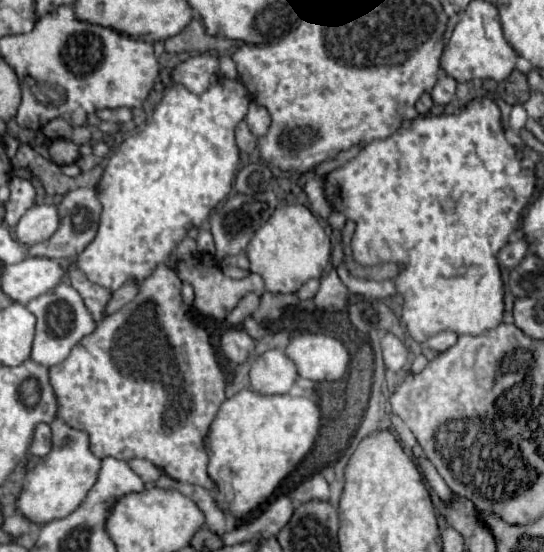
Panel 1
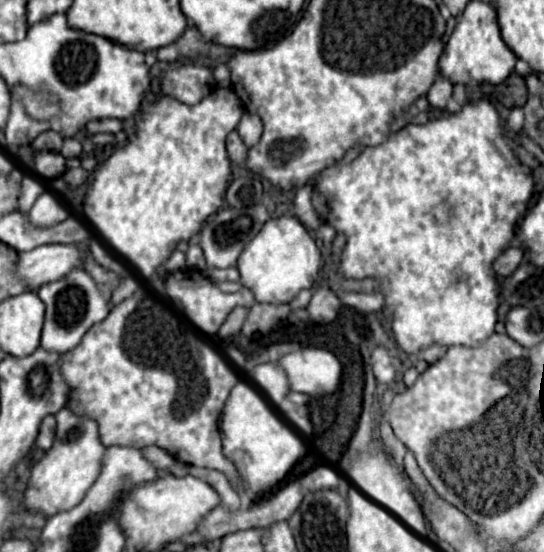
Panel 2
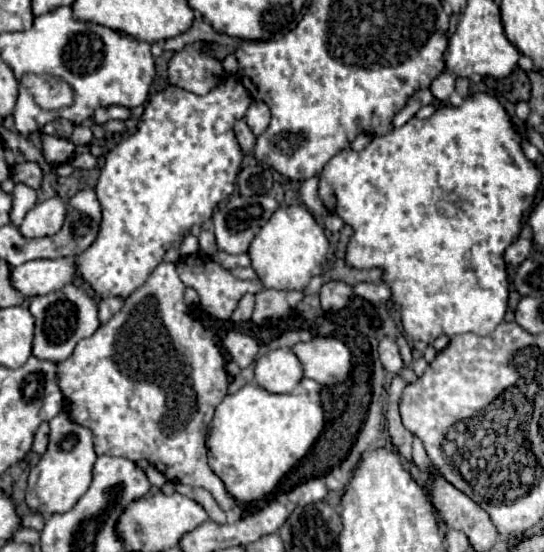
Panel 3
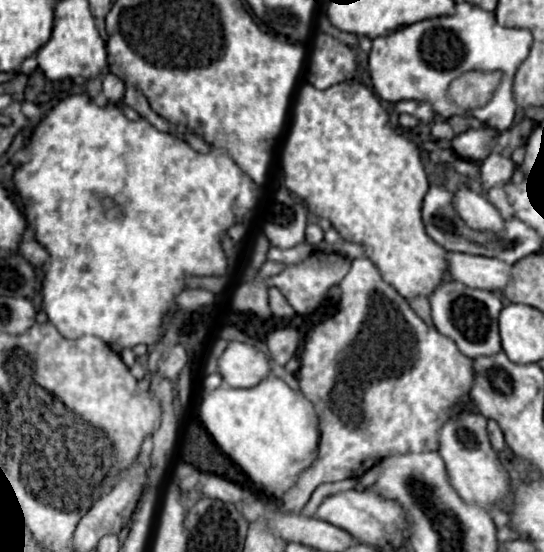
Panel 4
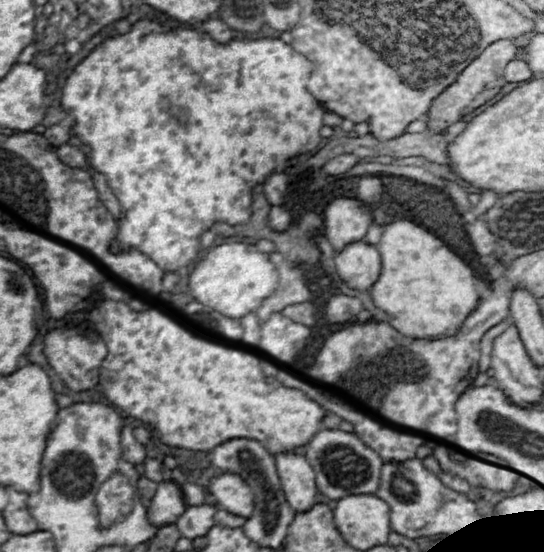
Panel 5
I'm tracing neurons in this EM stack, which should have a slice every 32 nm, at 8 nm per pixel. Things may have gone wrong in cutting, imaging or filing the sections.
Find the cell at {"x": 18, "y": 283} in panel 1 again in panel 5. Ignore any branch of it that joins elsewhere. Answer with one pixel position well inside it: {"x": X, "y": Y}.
{"x": 298, "y": 480}

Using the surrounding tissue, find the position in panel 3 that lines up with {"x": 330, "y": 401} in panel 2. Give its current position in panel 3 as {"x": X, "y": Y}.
{"x": 339, "y": 389}

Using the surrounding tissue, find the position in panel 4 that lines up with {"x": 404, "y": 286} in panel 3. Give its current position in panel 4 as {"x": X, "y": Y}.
{"x": 158, "y": 291}

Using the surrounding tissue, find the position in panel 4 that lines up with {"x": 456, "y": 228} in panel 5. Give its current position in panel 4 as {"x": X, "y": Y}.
{"x": 213, "y": 466}

